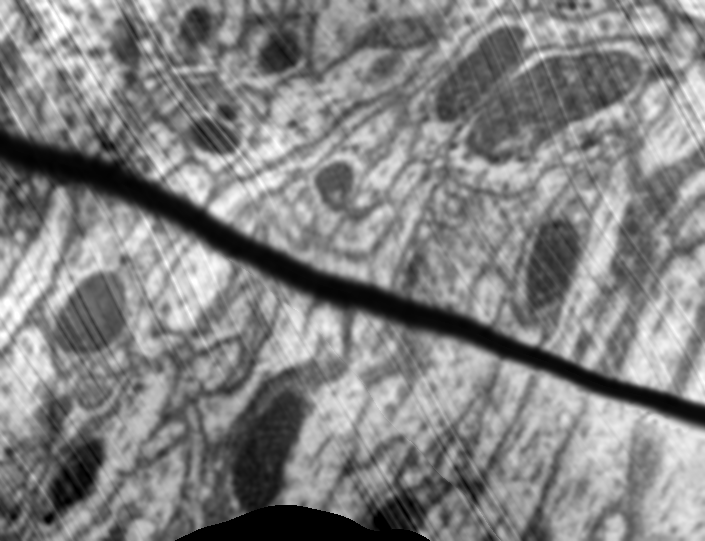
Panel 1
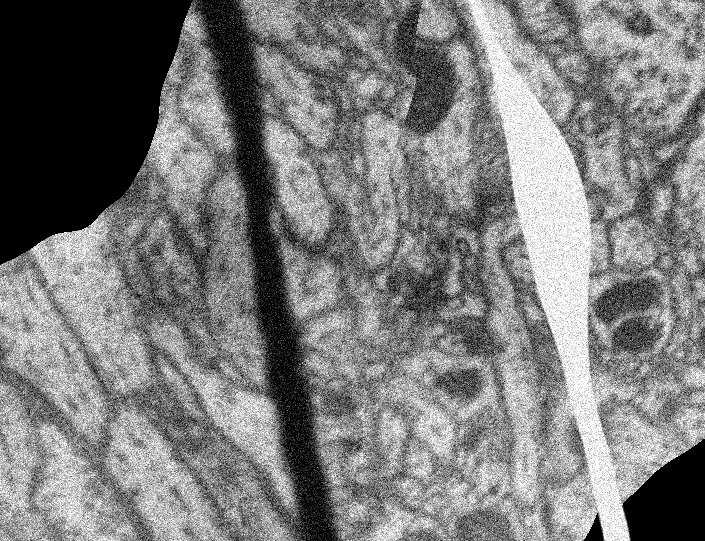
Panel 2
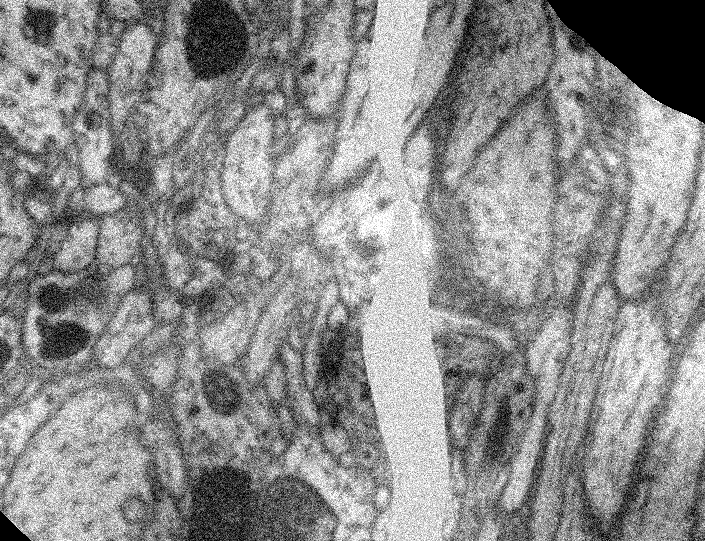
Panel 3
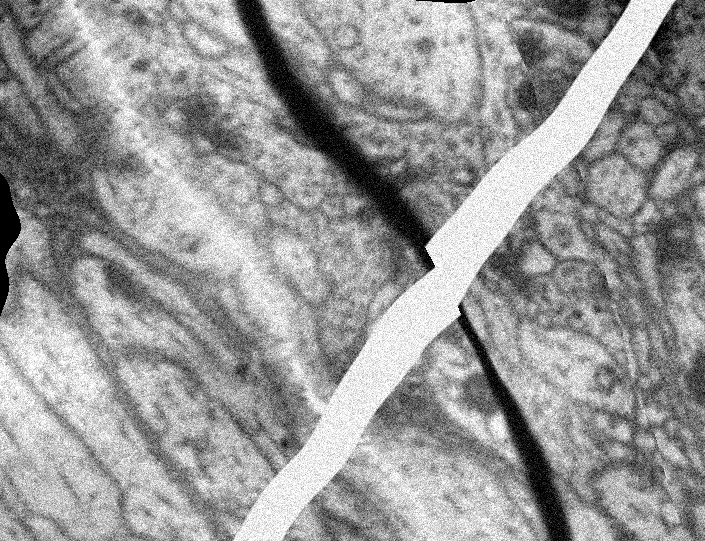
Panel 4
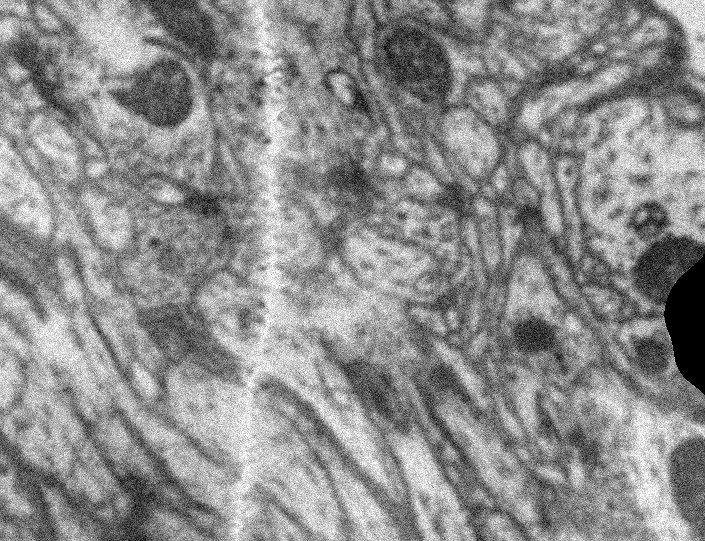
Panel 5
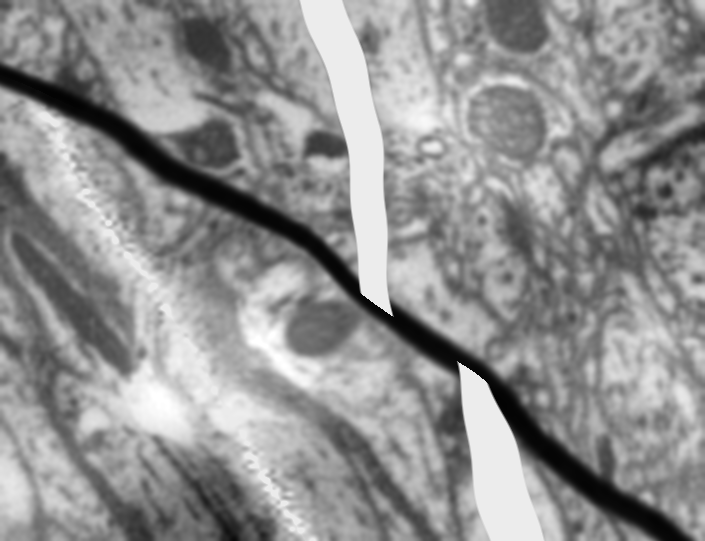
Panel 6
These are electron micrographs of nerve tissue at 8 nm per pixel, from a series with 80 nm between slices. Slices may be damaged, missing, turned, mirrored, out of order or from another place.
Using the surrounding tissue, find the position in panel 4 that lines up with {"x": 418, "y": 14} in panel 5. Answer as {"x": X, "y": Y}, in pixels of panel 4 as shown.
{"x": 552, "y": 55}

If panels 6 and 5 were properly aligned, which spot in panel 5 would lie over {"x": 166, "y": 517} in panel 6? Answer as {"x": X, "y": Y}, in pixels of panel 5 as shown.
{"x": 88, "y": 511}

